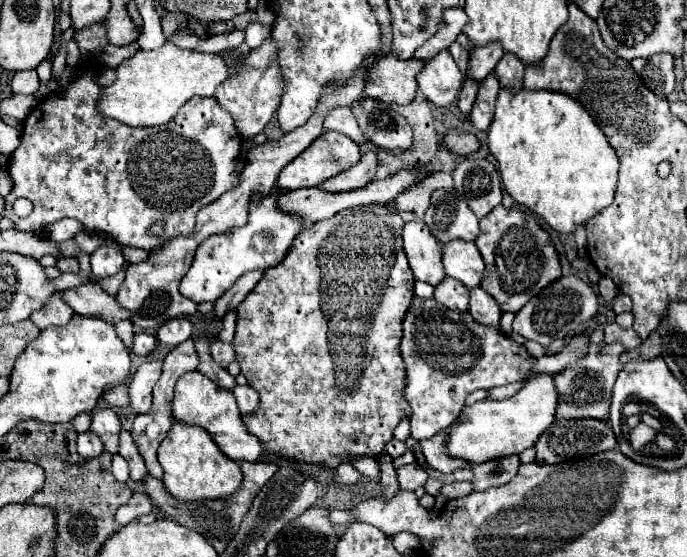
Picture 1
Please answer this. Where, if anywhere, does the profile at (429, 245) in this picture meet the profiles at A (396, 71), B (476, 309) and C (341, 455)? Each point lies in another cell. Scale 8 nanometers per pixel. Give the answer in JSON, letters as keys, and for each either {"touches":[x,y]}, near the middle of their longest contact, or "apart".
{"A":"apart","B":"apart","C":{"touches":[405,253]}}

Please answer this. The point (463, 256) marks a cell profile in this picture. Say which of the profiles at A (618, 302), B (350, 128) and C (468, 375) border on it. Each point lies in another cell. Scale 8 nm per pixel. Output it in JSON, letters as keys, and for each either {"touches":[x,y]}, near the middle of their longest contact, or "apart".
{"A":"apart","B":"apart","C":"apart"}

